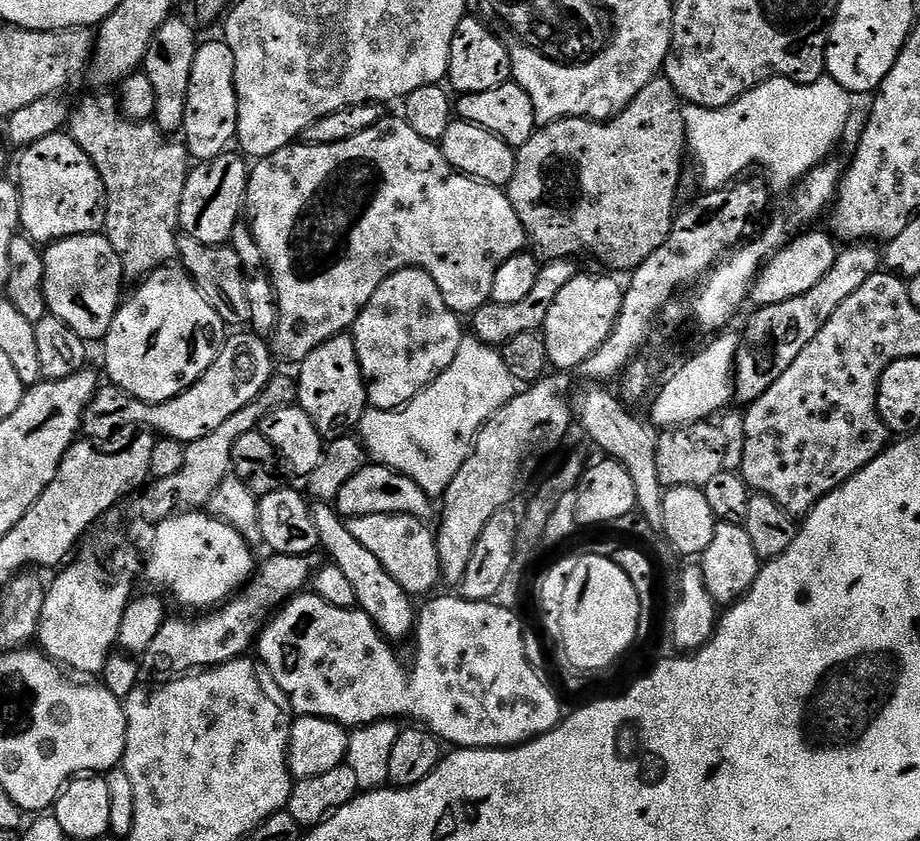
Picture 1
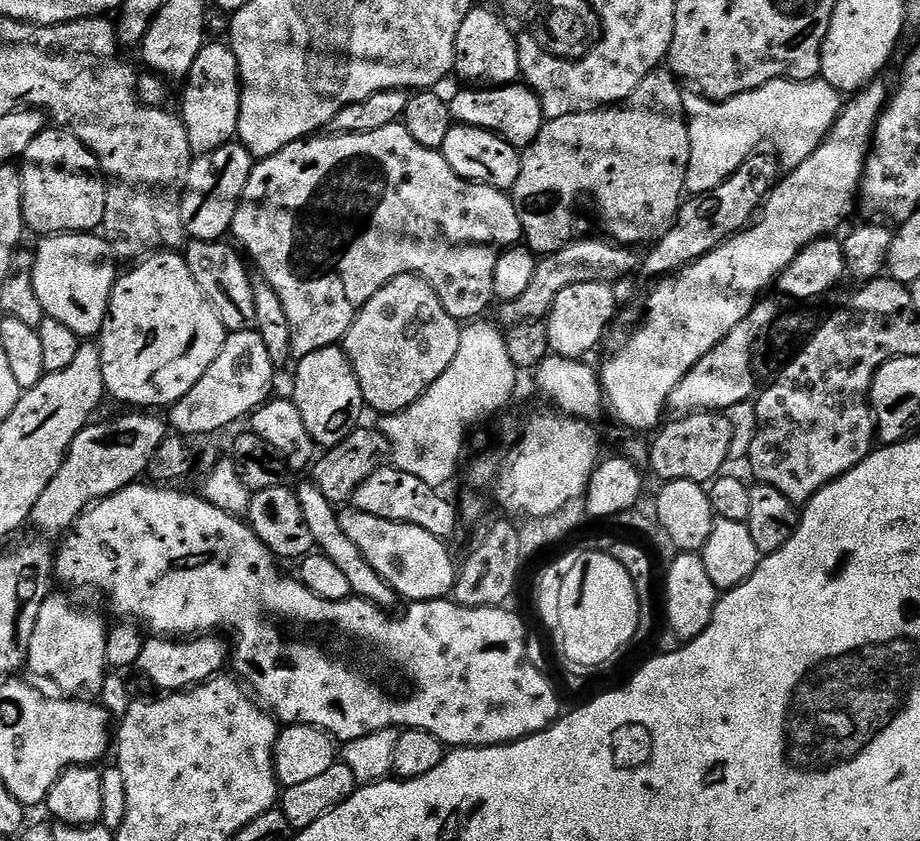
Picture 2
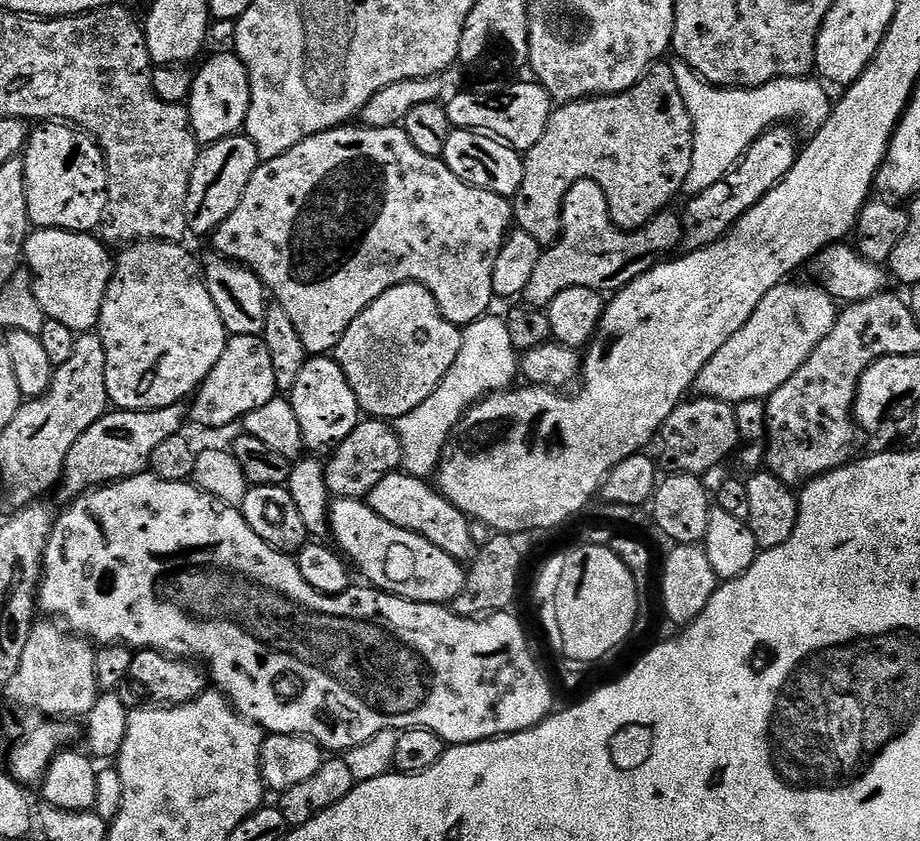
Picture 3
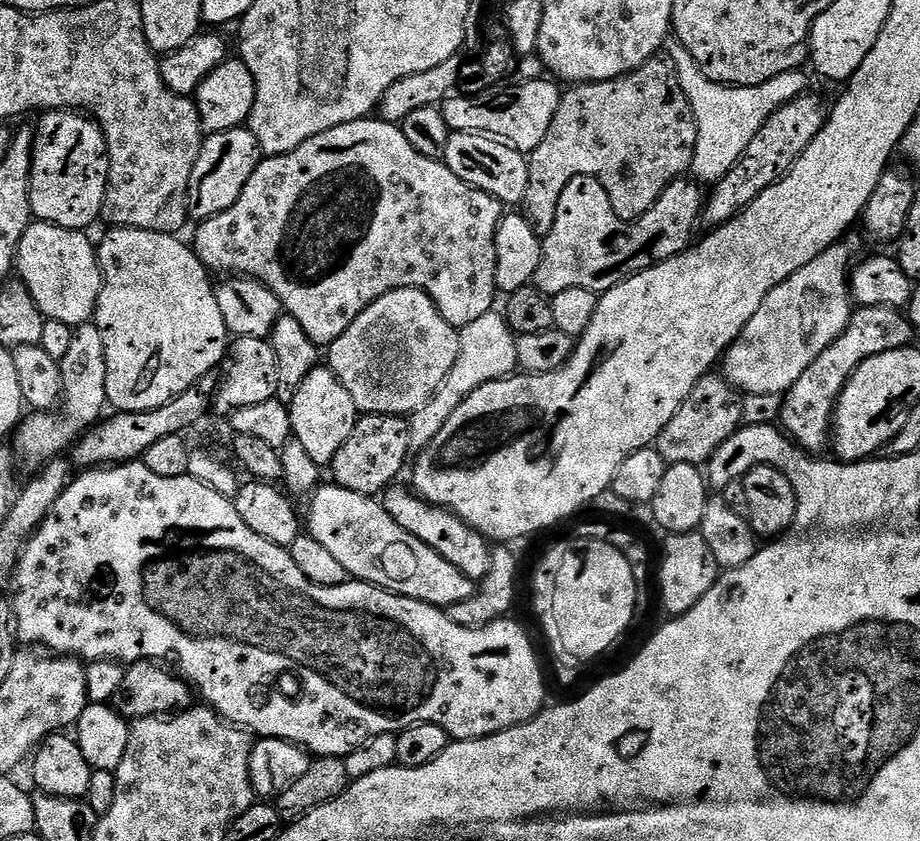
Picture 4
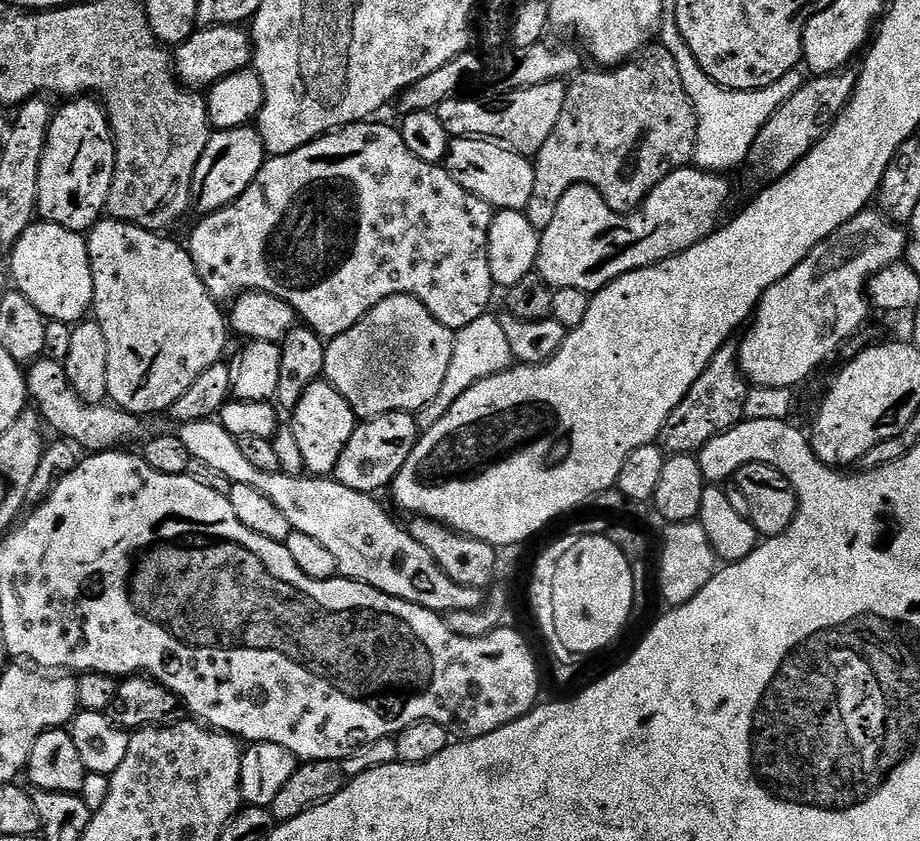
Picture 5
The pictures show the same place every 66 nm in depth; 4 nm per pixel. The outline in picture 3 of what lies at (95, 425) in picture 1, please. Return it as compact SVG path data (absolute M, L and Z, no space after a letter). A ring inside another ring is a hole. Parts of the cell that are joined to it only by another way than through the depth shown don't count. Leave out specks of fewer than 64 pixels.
M233 336L228 341L222 358L210 370L210 374L204 379L194 393L194 399L190 404L190 420L201 424L204 428L228 428L231 424L239 425L250 410L258 410L258 406L266 406L266 402L277 399L278 389L274 378L274 366L270 362L270 350L266 350L266 342L263 336Z

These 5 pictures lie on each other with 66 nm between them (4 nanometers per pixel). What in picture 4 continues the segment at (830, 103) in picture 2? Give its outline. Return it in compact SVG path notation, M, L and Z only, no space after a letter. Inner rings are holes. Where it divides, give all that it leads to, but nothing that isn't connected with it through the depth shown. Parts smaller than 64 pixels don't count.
M672 38L667 41L666 55L672 59L678 70L678 82L682 82L682 90L690 102L698 126L694 165L716 164L717 177L724 176L744 157L746 146L750 146L754 134L762 130L770 114L777 112L782 105L796 96L803 96L809 91L809 73L804 73L804 70L778 74L778 78L770 78L770 82L762 86L734 88L730 84L719 84L706 78L698 62L694 62L690 50L686 50L680 40Z

